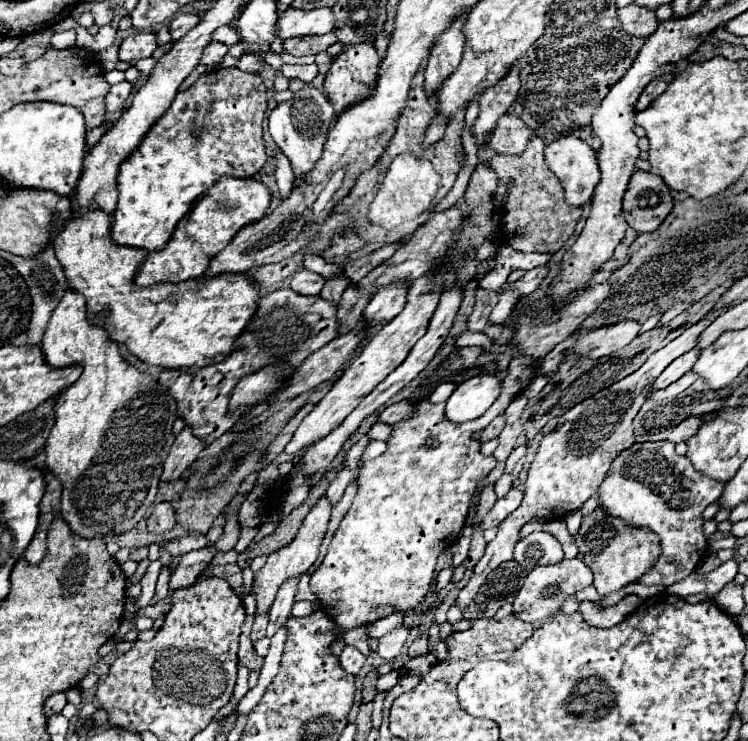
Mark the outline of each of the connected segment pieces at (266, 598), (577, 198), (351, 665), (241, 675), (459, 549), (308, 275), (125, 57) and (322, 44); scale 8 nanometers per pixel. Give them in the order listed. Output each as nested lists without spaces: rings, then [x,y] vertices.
[[[321,497],[321,501],[319,501],[319,503],[309,511],[309,515],[305,517],[305,521],[303,521],[303,525],[301,525],[297,537],[295,537],[289,545],[277,549],[275,553],[271,553],[271,555],[267,557],[265,567],[255,573],[255,593],[257,593],[257,611],[255,611],[255,615],[265,615],[265,613],[269,611],[269,607],[271,607],[273,599],[275,599],[275,595],[277,595],[277,591],[279,591],[279,587],[281,587],[287,579],[299,577],[303,571],[307,571],[307,569],[315,563],[315,559],[317,559],[317,555],[319,555],[319,545],[321,545],[323,535],[325,535],[325,531],[327,531],[329,517],[331,517],[331,505],[329,505],[329,501],[327,501],[325,497]]]
[[[561,137],[545,147],[545,163],[565,189],[567,203],[585,205],[599,183],[595,151],[577,137]]]
[[[345,645],[345,649],[339,655],[339,665],[343,667],[343,671],[347,673],[357,673],[365,663],[365,657],[361,655],[361,651],[357,651],[355,647]]]
[[[244,666],[238,668],[237,682],[234,688],[233,695],[229,703],[227,703],[225,707],[219,709],[219,713],[217,713],[214,718],[222,719],[223,717],[230,715],[233,711],[236,711],[240,700],[250,690],[248,686],[249,673],[250,670]]]
[[[470,525],[464,526],[457,541],[449,548],[453,556],[453,566],[457,567],[462,565],[462,562],[466,559],[469,551],[469,543],[472,539],[474,528]]]
[[[303,269],[291,279],[291,289],[301,295],[319,295],[323,283],[325,283],[325,279],[319,273]]]
[[[133,33],[119,47],[119,59],[125,63],[137,63],[139,59],[151,57],[157,49],[155,33]]]
[[[327,33],[327,35],[309,35],[309,37],[295,37],[295,39],[285,39],[283,41],[283,49],[291,55],[315,55],[325,51],[329,45],[333,45],[335,33]]]

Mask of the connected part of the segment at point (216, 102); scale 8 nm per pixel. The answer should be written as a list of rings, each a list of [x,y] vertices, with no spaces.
[[[237,67],[215,69],[201,75],[189,89],[179,91],[171,107],[151,125],[147,137],[139,147],[119,165],[117,191],[119,201],[113,213],[111,239],[119,245],[143,247],[159,251],[169,241],[175,225],[191,211],[191,205],[223,175],[253,177],[267,161],[263,143],[263,117],[265,117],[265,85],[257,73],[243,73]]]

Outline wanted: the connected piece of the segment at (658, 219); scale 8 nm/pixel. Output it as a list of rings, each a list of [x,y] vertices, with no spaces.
[[[635,171],[623,197],[623,217],[637,233],[655,231],[671,213],[673,199],[659,175]]]

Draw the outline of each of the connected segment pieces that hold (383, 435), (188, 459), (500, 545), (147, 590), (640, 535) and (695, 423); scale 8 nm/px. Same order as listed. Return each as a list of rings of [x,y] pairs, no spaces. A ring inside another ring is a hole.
[[[375,423],[375,425],[369,429],[369,433],[367,433],[367,435],[369,435],[371,439],[387,441],[387,439],[391,437],[391,431],[393,431],[393,429],[391,429],[391,427],[387,427],[385,423]]]
[[[185,425],[183,433],[179,433],[175,437],[171,453],[169,453],[169,457],[167,457],[165,465],[163,465],[161,479],[163,481],[175,481],[175,479],[179,479],[185,473],[185,469],[195,461],[197,453],[203,447],[205,447],[205,443],[199,437],[195,437],[195,433],[191,431],[191,427]]]
[[[709,317],[705,321],[699,321],[697,325],[683,331],[677,339],[673,339],[663,349],[655,351],[647,357],[647,361],[625,379],[613,383],[611,387],[595,393],[591,399],[585,399],[583,403],[575,405],[571,411],[567,411],[563,417],[559,417],[559,425],[555,431],[543,437],[539,451],[535,455],[535,461],[529,467],[527,481],[525,481],[525,497],[521,507],[501,523],[497,537],[487,543],[485,555],[481,561],[473,567],[473,575],[469,583],[459,591],[455,605],[465,611],[479,591],[485,577],[499,567],[503,561],[513,559],[513,547],[519,541],[519,529],[523,523],[531,519],[561,519],[567,513],[581,509],[581,505],[595,493],[595,487],[603,481],[603,477],[609,471],[611,461],[617,457],[619,451],[627,449],[635,443],[633,435],[633,417],[641,409],[641,405],[647,399],[647,393],[651,391],[651,383],[661,375],[661,371],[677,357],[681,357],[685,351],[691,351],[697,343],[697,337],[701,331],[713,321],[715,317]]]
[[[153,561],[153,563],[147,567],[147,571],[145,571],[143,579],[141,579],[141,595],[139,595],[137,601],[135,601],[135,603],[137,603],[137,609],[141,609],[141,607],[145,607],[145,605],[151,603],[153,593],[155,593],[155,583],[157,583],[159,571],[161,571],[161,563],[159,563],[159,561]]]
[[[595,509],[589,517],[583,517],[575,541],[579,553],[583,555],[583,561],[591,567],[595,575],[593,587],[597,589],[599,595],[621,591],[623,587],[637,583],[637,579],[645,575],[655,565],[655,559],[659,559],[661,555],[661,543],[653,531],[635,529],[625,525],[621,519],[605,517],[601,509]]]
[[[695,415],[695,417],[687,417],[685,421],[681,421],[677,427],[671,427],[671,429],[665,429],[661,433],[653,433],[653,435],[643,435],[643,437],[637,437],[637,441],[659,441],[659,439],[667,439],[667,441],[673,441],[673,443],[681,443],[685,441],[687,437],[691,437],[693,433],[697,433],[697,429],[701,427],[705,415]]]

